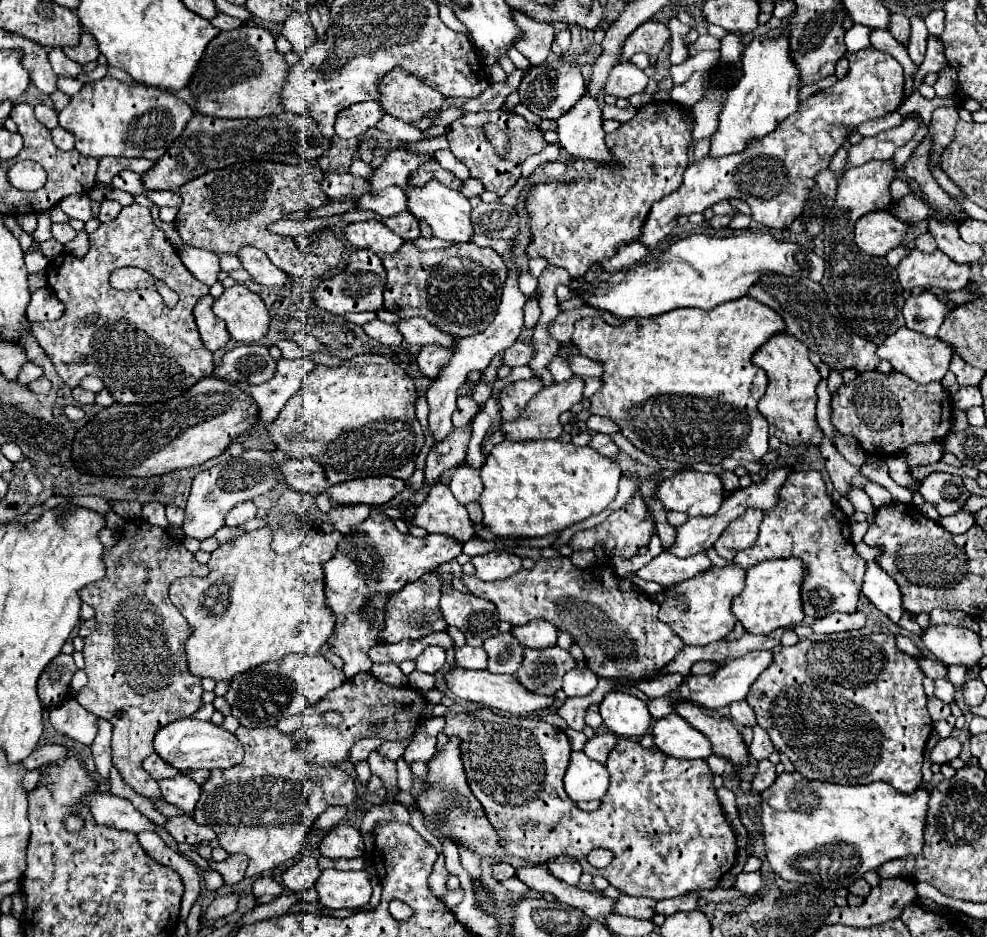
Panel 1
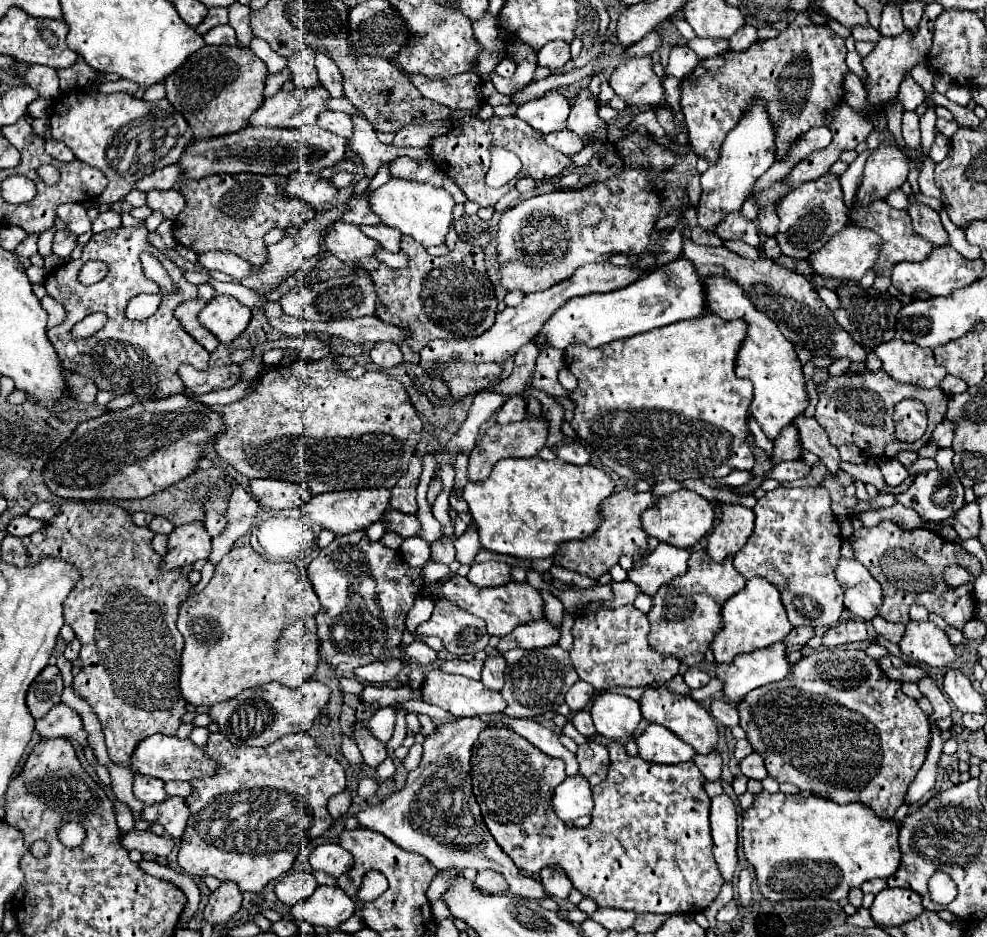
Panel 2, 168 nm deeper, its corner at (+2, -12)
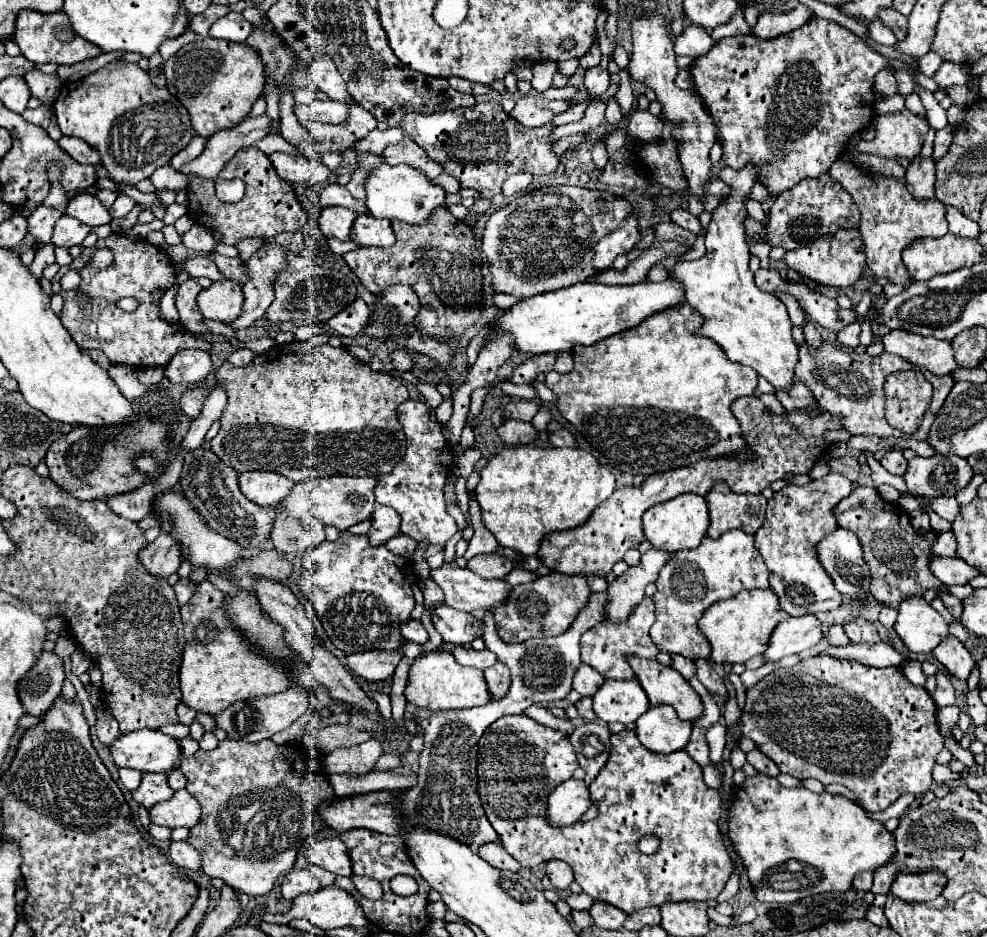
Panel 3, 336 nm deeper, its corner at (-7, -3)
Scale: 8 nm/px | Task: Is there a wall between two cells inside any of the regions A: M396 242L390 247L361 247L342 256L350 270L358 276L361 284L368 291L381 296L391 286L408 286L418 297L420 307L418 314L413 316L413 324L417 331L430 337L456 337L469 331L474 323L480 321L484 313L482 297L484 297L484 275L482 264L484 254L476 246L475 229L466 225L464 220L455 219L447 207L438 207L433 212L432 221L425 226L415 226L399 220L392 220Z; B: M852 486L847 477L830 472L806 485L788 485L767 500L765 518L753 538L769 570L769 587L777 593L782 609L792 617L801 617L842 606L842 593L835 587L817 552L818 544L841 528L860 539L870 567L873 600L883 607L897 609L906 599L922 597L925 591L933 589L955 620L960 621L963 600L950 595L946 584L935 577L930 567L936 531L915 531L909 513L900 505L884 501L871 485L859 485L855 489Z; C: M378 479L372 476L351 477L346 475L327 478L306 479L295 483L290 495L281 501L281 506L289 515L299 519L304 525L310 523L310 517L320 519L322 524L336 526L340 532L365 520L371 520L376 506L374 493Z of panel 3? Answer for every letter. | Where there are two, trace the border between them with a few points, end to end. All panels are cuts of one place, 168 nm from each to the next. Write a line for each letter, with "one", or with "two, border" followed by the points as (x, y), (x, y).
A: one
B: two, border (853, 488), (833, 510), (833, 516), (839, 527)
C: one

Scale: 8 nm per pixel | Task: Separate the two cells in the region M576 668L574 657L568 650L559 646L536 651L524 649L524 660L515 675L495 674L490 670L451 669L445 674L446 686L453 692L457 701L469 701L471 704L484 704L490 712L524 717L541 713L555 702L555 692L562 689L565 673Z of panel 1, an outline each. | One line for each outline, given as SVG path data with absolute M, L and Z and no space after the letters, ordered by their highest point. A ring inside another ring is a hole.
M559 646L542 651L524 649L523 663L514 676L531 692L554 695L562 689L562 678L565 673L574 668L574 657L568 650L562 650Z
M451 669L445 676L446 686L453 692L457 701L469 701L471 704L484 704L490 712L524 717L541 713L555 702L554 695L536 694L527 690L514 675L495 674L490 670Z

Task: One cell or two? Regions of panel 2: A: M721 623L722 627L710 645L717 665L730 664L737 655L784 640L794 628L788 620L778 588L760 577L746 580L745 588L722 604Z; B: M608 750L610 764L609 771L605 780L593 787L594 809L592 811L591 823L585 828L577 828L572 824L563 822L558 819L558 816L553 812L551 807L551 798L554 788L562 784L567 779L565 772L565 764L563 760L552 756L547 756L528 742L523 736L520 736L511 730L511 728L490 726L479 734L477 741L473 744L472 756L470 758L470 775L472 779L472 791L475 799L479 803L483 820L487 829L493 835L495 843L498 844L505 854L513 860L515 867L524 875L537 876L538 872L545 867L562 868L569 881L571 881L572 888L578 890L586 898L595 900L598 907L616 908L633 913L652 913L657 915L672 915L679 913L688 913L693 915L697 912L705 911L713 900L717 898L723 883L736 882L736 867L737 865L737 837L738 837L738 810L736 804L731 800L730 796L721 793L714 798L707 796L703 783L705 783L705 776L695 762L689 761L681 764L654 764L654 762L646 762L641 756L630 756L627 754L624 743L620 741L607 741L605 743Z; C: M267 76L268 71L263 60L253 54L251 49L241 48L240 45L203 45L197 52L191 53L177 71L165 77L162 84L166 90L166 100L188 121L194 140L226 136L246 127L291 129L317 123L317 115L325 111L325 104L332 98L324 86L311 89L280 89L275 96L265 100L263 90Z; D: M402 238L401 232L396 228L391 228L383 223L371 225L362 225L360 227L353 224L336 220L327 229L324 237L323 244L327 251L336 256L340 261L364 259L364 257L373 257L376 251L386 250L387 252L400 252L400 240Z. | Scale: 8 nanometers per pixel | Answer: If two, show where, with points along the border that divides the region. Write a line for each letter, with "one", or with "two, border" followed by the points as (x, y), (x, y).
A: one
B: two, border (711, 798), (709, 805), (711, 852), (724, 882)
C: two, border (264, 99), (261, 105), (248, 118), (247, 126)
D: two, border (360, 227), (370, 237), (380, 248)

